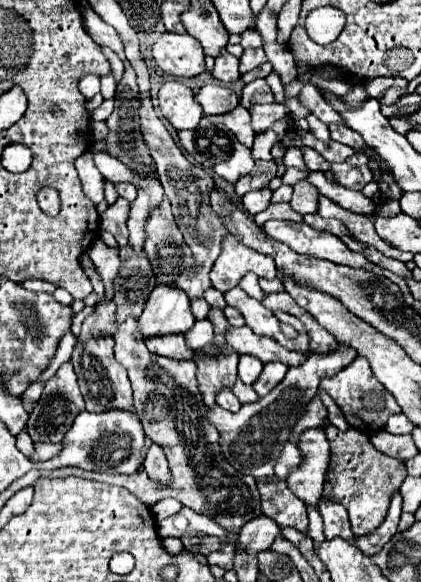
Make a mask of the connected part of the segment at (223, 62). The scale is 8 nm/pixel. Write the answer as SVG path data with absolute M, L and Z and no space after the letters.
M223 50L217 58L215 58L215 66L213 66L213 70L211 70L211 74L213 74L213 78L215 80L219 80L219 82L235 82L235 80L239 80L239 70L237 70L237 66L239 66L239 60L235 58L235 56L231 56L227 50Z

